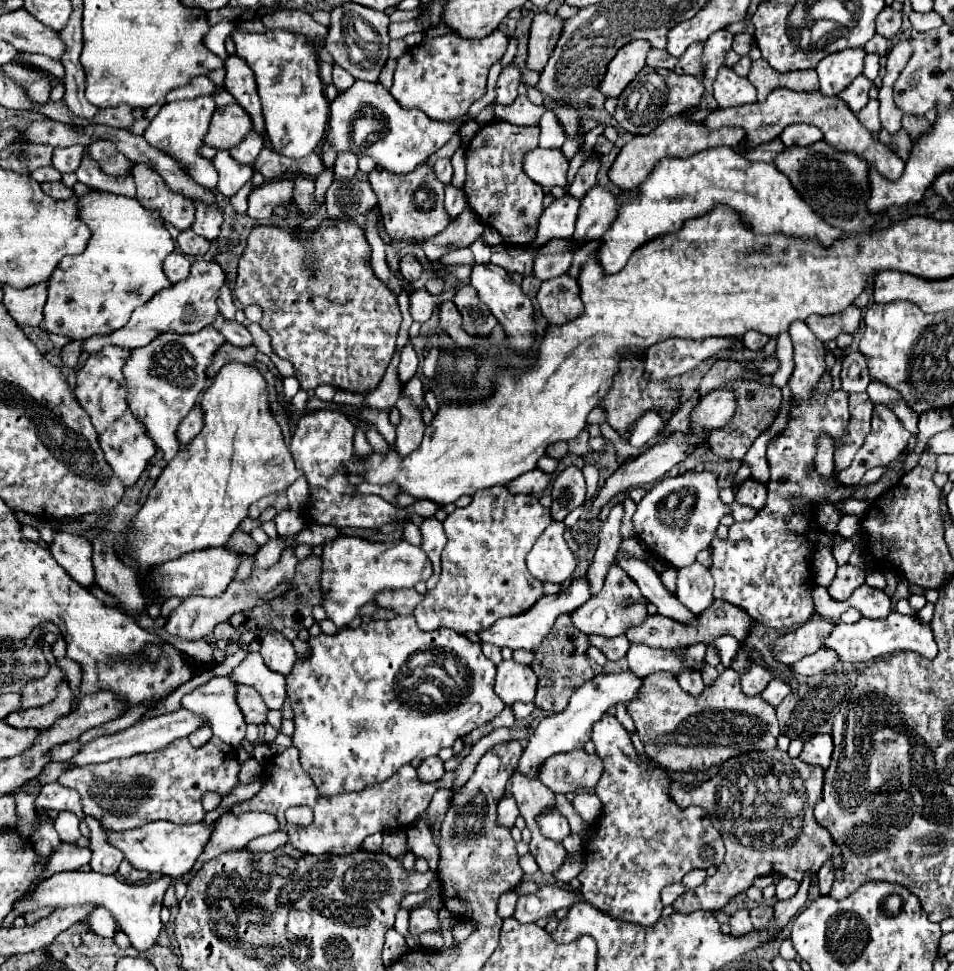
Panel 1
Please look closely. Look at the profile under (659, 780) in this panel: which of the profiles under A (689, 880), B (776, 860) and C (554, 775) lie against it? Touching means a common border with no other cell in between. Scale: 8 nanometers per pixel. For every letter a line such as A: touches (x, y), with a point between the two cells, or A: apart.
A: touches (692, 869)
B: touches (723, 845)
C: touches (602, 768)

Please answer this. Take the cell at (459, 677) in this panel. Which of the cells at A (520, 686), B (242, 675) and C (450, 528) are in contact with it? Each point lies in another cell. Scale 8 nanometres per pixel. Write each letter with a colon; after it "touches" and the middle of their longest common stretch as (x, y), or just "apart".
A: touches (494, 685)
B: touches (285, 686)
C: touches (435, 629)

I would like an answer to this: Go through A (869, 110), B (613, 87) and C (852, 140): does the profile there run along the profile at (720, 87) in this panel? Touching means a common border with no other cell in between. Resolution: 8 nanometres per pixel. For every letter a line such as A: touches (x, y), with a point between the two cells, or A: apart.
A: apart
B: apart
C: touches (737, 105)

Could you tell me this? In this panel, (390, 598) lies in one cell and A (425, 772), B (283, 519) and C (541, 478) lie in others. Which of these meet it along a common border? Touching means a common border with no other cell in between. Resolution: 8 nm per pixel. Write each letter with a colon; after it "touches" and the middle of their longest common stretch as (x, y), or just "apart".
A: apart
B: apart
C: apart

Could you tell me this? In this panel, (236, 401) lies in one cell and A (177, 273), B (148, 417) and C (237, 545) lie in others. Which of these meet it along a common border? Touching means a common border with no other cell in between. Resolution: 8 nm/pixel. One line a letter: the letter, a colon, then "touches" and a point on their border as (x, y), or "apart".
A: apart
B: touches (202, 391)
C: touches (229, 536)

